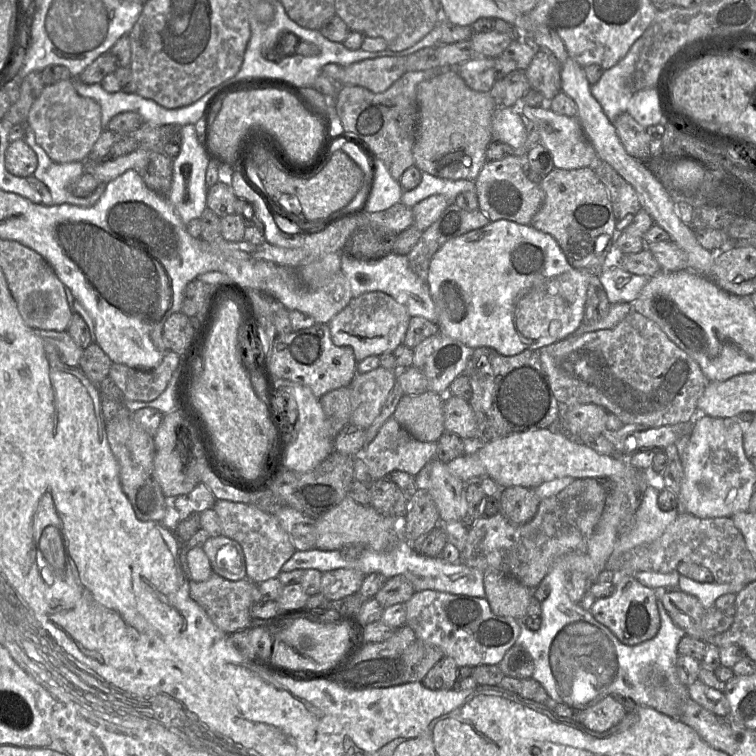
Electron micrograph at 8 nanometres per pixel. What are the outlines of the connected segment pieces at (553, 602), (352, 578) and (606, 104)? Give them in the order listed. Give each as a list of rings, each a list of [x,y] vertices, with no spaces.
[[[568,553],[558,558],[541,581],[548,584],[549,594],[541,602],[539,629],[531,630],[523,620],[518,621],[520,633],[516,643],[525,648],[533,659],[534,671],[531,678],[544,687],[551,704],[562,703],[584,710],[606,696],[625,695],[637,706],[650,707],[666,716],[678,719],[681,703],[691,698],[687,686],[680,682],[676,669],[676,660],[679,655],[677,645],[686,635],[685,631],[674,624],[665,610],[662,600],[657,599],[660,627],[656,635],[636,645],[622,643],[605,625],[596,621],[588,610],[582,608],[580,603],[571,601],[566,587],[562,584],[568,581],[568,573],[572,571],[582,572],[587,577],[589,568],[590,558],[584,553]]]
[[[340,568],[322,573],[320,593],[335,601],[359,591],[364,575],[352,568]]]
[[[641,36],[623,59],[605,70],[600,80],[591,85],[592,95],[611,122],[620,114],[627,112],[629,100],[634,93],[630,88],[630,78],[635,70],[642,46]]]

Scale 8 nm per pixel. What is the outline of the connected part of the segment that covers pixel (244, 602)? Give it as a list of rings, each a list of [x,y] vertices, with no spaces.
[[[212,574],[207,580],[189,581],[190,597],[206,612],[212,623],[226,634],[251,628],[250,607],[255,601],[255,586],[258,584],[244,578],[237,581]]]

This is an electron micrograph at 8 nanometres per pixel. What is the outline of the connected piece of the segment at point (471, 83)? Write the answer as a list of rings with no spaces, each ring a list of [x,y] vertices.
[[[473,57],[456,70],[469,88],[479,92],[490,92],[497,80],[494,58]]]

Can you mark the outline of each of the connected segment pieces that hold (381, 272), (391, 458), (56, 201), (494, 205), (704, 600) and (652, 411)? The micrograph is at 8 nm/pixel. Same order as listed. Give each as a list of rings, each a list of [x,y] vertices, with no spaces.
[[[342,252],[341,269],[350,283],[353,298],[366,292],[381,291],[406,306],[412,317],[420,316],[431,322],[438,321],[437,308],[429,286],[410,268],[407,255],[391,252],[380,259],[360,260]]]
[[[391,416],[379,429],[375,438],[364,447],[361,457],[368,467],[373,480],[383,479],[396,470],[416,476],[429,462],[436,459],[436,442],[423,442],[414,438]]]
[[[27,122],[23,141],[37,155],[38,165],[33,176],[46,185],[52,197],[53,205],[72,204],[81,207],[90,207],[99,200],[106,189],[107,183],[100,183],[94,192],[87,197],[74,196],[69,191],[71,183],[75,182],[86,172],[86,162],[54,162],[36,142],[35,134]]]
[[[505,155],[500,160],[487,161],[475,180],[479,209],[490,221],[510,220],[530,225],[532,218],[544,202],[544,192],[532,182],[524,171],[524,156]]]
[[[679,576],[678,589],[696,597],[705,609],[714,607],[715,600],[728,593],[737,594],[746,585],[732,584],[732,583],[701,583],[692,580],[686,576]]]
[[[636,310],[611,329],[567,337],[538,352],[551,390],[562,405],[593,403],[618,416],[624,425],[662,427],[693,421],[697,415],[697,402],[709,382],[692,357],[672,342],[655,322]]]

